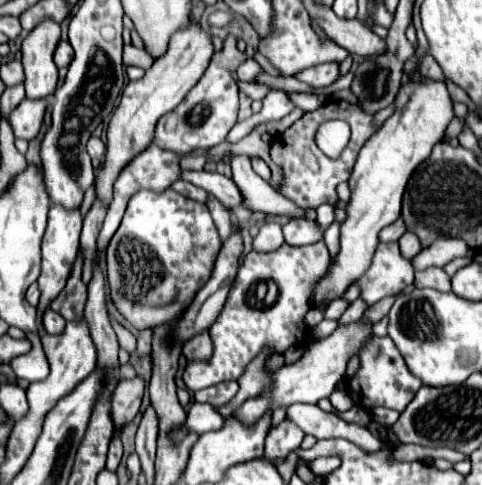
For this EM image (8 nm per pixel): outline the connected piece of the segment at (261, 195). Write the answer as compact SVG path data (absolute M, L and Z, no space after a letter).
M239 155L231 159L233 181L241 189L243 205L253 211L263 211L283 219L305 219L305 209L297 207L291 199L285 199L281 193L271 189L267 181L263 181L251 167L249 155Z

